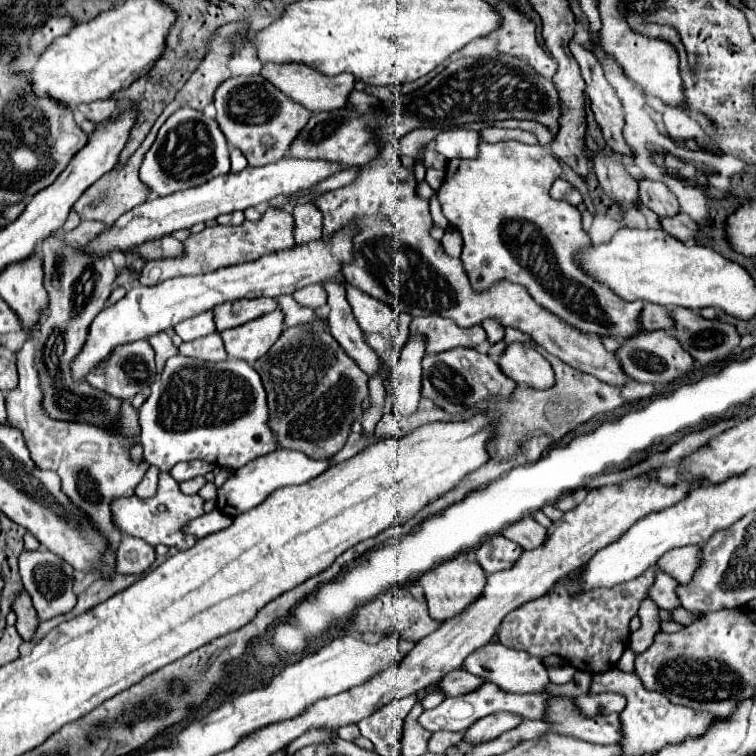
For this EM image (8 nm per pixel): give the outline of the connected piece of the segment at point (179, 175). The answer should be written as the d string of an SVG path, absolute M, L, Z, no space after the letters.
M179 109L159 129L159 135L147 151L141 165L141 181L165 197L181 189L197 187L209 179L229 173L229 147L215 119L207 119L201 111Z

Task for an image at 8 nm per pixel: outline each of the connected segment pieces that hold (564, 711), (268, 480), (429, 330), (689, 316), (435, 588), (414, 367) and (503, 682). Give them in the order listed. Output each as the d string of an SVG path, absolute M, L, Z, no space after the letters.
M555 697L551 701L547 719L553 723L551 731L559 735L571 735L589 743L609 745L609 743L619 743L619 739L623 737L617 713L597 715L589 719L577 713L569 697Z
M277 449L269 455L261 455L259 459L247 463L247 467L237 469L219 489L217 495L217 509L223 511L229 517L237 517L253 507L257 507L269 493L273 493L279 487L285 485L301 485L323 473L325 469L331 467L331 459L311 459L299 451L287 451L287 449Z
M439 315L415 317L409 329L427 337L427 353L441 353L455 347L477 347L487 341L487 335L481 325L459 327L451 319L443 319Z
M683 307L671 309L671 317L675 321L675 337L703 365L727 359L739 347L739 333L729 323L703 319Z
M461 553L459 557L445 561L441 565L437 565L435 569L427 571L419 583L425 589L425 597L427 597L427 605L429 605L429 615L433 619L449 619L451 615L459 615L459 611L463 611L463 607L469 607L469 603L473 603L479 593L483 593L487 575L485 571L477 565L477 563L469 563L465 553Z
M409 333L401 349L399 365L389 371L391 385L395 387L395 409L409 415L417 409L421 399L421 359L425 355L425 337Z
M487 643L487 645L479 647L479 651L471 653L465 659L463 669L471 671L473 675L479 675L483 681L495 683L499 689L503 689L507 693L521 693L521 695L523 693L539 693L539 691L545 691L545 687L551 683L541 659L531 657L525 651L509 649L501 643Z

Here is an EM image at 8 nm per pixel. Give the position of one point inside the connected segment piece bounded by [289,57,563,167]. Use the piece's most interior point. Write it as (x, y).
(470, 89)

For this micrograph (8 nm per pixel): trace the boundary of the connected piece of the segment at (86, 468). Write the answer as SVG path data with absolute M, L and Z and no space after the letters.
M27 335L23 347L17 351L19 385L5 393L7 417L17 429L21 429L33 463L39 469L55 471L61 479L61 491L75 503L75 507L81 507L87 519L91 519L91 525L111 541L111 535L115 533L115 523L111 523L111 499L119 499L119 495L133 495L149 467L147 461L135 463L131 459L131 447L139 439L137 409L129 401L123 401L119 409L119 423L115 423L115 427L93 427L91 423L51 419L47 411L43 411L43 393L33 353L35 335Z

